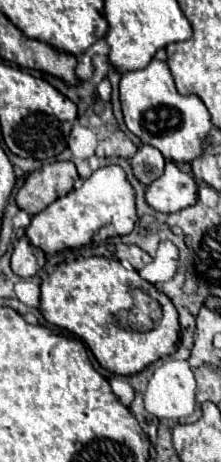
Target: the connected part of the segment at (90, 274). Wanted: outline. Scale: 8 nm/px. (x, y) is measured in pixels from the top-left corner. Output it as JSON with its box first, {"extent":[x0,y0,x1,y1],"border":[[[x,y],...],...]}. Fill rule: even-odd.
{"extent":[40,256,180,374],"border":[[[104,256],[77,257],[58,266],[48,278],[40,282],[40,312],[46,322],[76,334],[96,356],[102,368],[112,374],[138,374],[148,364],[172,354],[178,348],[180,324],[178,312],[168,296],[158,292],[158,302],[164,310],[162,320],[150,332],[130,332],[114,324],[118,310],[132,308],[130,286],[140,286],[136,272],[126,270],[118,260]]]}

